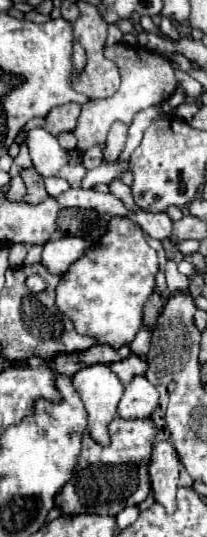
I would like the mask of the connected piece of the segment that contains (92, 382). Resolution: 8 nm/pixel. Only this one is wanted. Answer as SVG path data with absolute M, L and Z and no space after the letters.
M93 364L73 376L73 386L85 404L91 438L101 446L107 446L107 426L117 416L117 404L123 396L121 380L117 380L107 364Z

